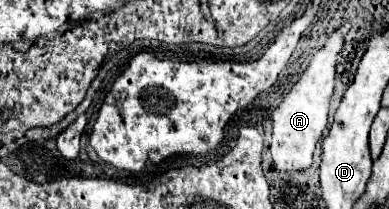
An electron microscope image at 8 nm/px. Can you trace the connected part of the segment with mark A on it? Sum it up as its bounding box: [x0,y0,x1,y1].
[272,23,350,173]

